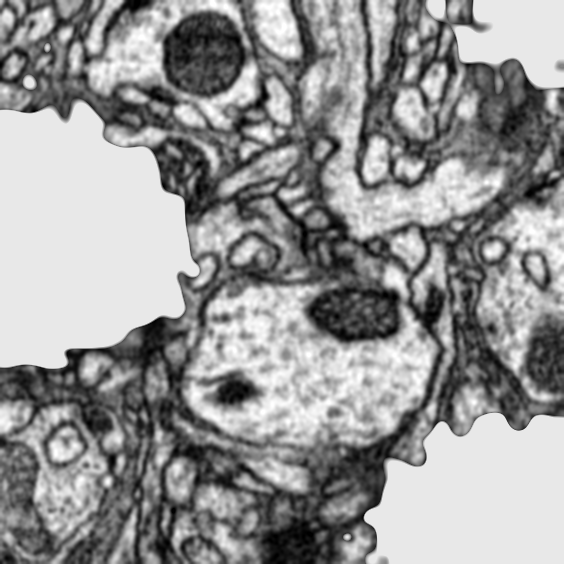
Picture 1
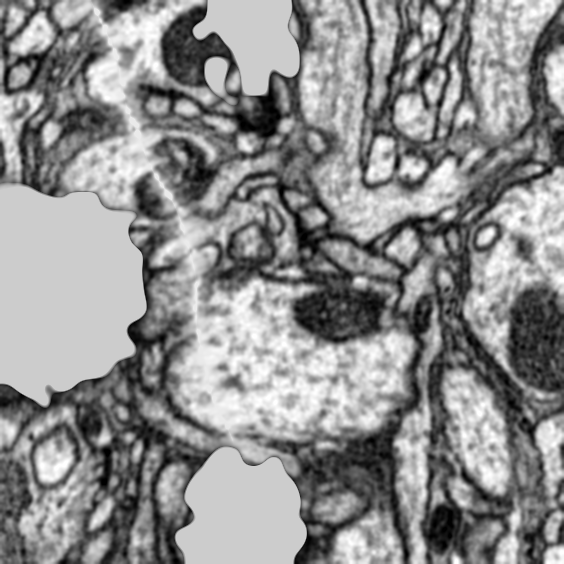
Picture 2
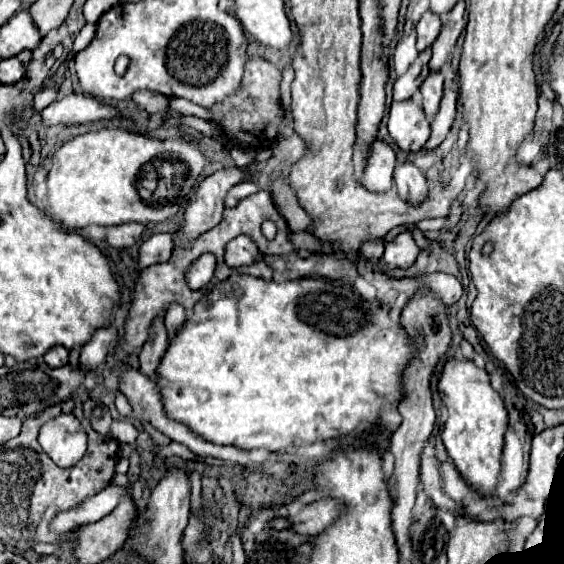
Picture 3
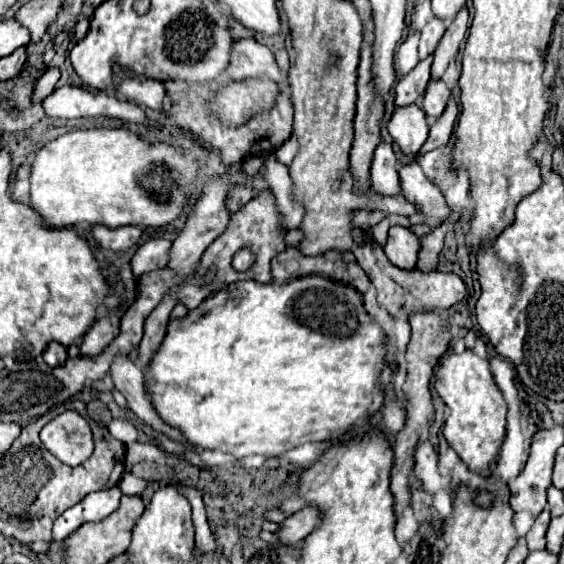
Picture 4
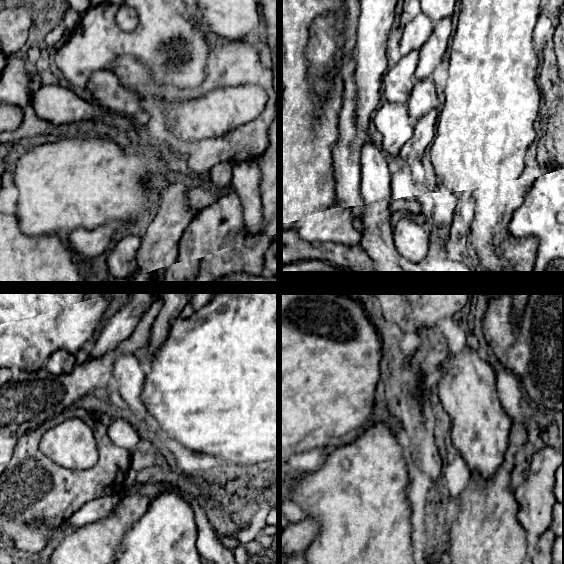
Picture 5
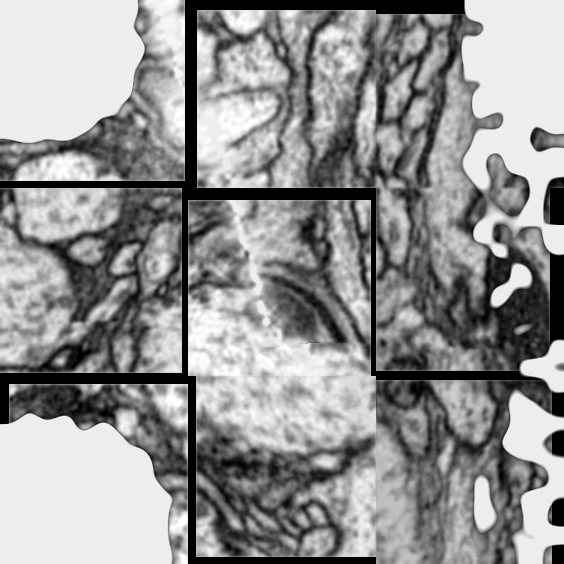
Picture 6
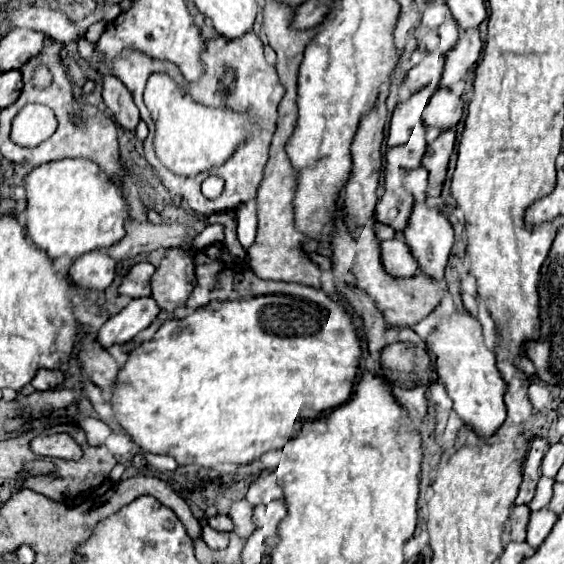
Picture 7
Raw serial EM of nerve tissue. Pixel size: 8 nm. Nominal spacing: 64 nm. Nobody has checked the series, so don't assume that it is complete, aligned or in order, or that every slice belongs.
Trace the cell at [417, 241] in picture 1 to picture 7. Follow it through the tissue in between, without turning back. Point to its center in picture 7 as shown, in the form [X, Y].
[398, 262]

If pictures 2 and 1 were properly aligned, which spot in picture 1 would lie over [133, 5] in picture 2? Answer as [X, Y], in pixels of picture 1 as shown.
[132, 11]

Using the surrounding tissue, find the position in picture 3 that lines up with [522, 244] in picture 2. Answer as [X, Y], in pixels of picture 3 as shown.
[529, 259]

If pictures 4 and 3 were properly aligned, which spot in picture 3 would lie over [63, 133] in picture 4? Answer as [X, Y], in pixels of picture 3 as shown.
[69, 137]

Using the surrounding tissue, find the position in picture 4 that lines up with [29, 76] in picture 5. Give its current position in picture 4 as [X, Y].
[45, 72]

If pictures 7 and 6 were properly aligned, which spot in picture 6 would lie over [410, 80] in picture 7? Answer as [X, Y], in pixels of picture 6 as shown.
[396, 62]

